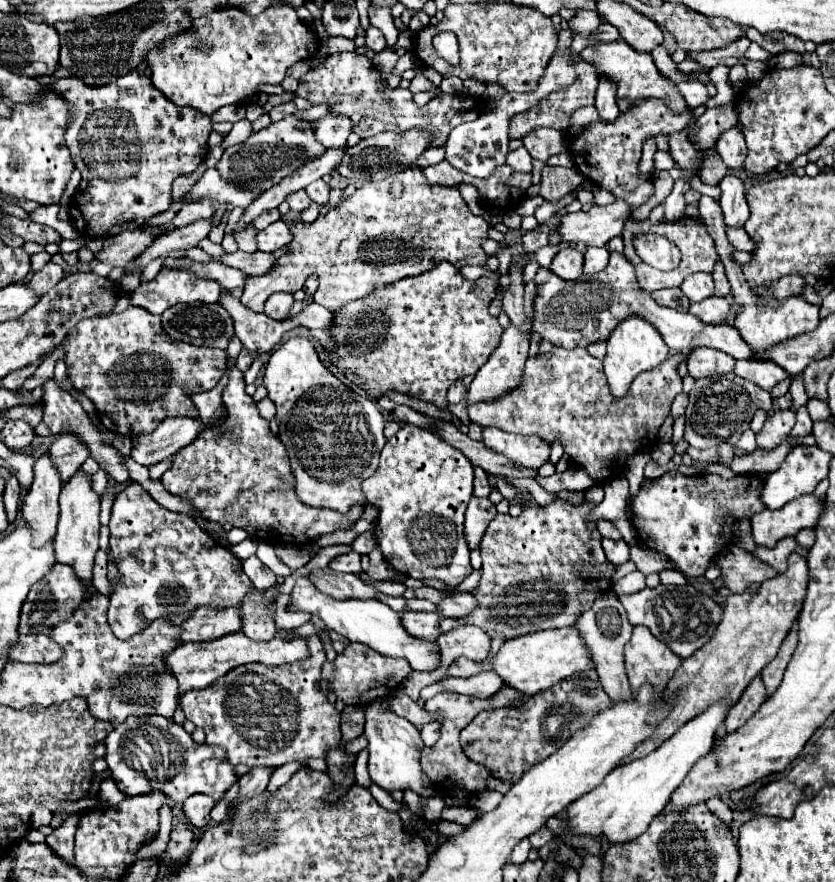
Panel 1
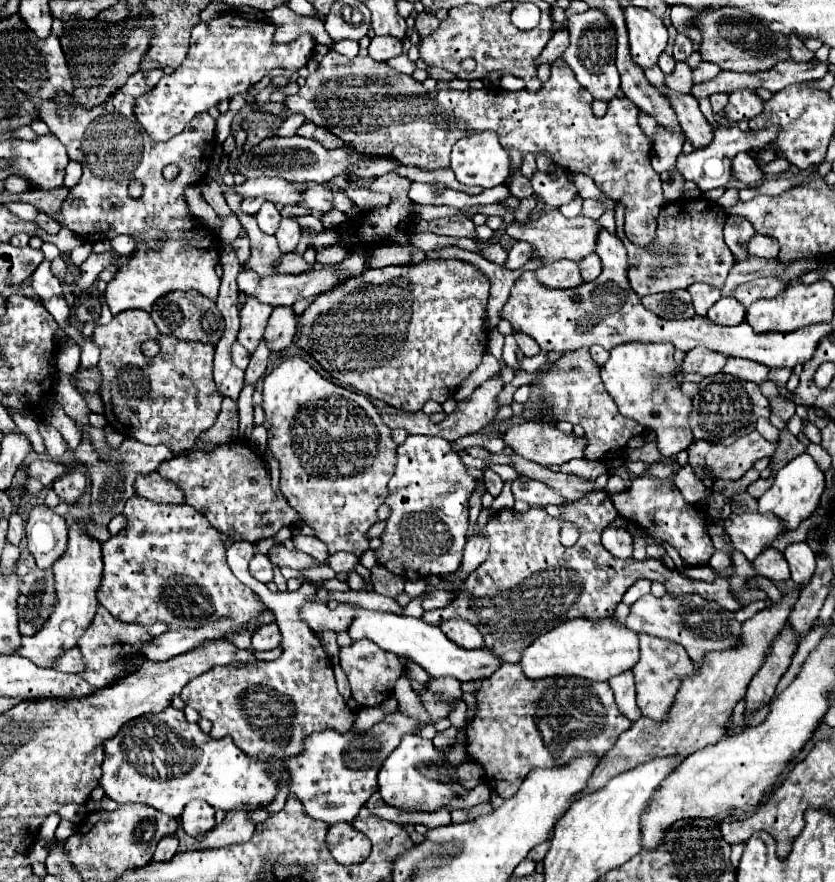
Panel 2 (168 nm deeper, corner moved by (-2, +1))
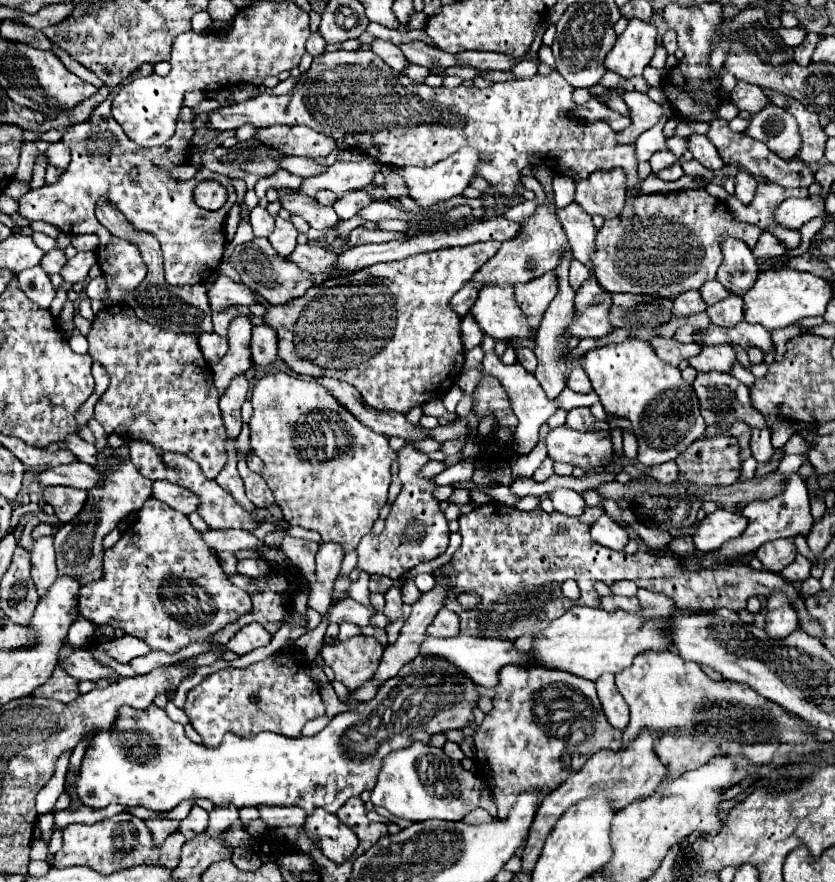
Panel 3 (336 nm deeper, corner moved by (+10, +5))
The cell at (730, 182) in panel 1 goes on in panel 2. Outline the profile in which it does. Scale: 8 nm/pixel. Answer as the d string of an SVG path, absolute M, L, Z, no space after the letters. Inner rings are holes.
M730 214L726 218L726 224L724 224L724 240L728 244L728 248L732 250L734 258L736 260L742 260L746 258L746 242L754 236L754 228L752 224L744 218L744 216L734 216Z

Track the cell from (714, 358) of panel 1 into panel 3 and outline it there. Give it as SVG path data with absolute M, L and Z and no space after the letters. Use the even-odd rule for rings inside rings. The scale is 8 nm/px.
M654 336L650 338L650 346L654 348L654 352L658 354L660 360L672 364L672 366L678 366L682 360L686 358L692 358L700 352L700 346L696 342L690 342L690 344L682 344L674 338L662 338L662 336Z

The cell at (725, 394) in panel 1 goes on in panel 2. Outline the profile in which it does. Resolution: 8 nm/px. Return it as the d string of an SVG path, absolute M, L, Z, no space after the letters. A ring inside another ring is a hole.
M720 372L716 376L706 376L698 384L698 394L692 398L690 428L694 440L716 440L722 444L732 444L740 436L746 436L750 430L754 430L760 416L770 416L770 404L768 398L760 392L760 386Z

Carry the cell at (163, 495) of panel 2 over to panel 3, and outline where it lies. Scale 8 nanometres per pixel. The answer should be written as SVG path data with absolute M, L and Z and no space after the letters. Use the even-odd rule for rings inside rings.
M158 480L154 482L154 492L152 496L156 500L162 500L166 502L170 508L176 508L178 512L182 514L192 514L200 508L200 498L190 492L188 488L182 488L182 486L176 486L172 482L164 482L164 480Z

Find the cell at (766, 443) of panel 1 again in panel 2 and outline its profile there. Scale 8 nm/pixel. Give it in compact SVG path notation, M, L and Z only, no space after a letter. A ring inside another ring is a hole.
M756 430L738 438L734 444L730 446L724 446L724 444L718 444L718 442L706 442L706 440L698 440L698 442L692 442L690 448L688 448L688 454L690 454L690 466L694 468L696 476L700 480L704 478L724 478L724 480L736 480L740 478L746 470L752 468L752 464L764 456L772 456L774 450L778 448L778 442L768 442L766 438L762 438Z

